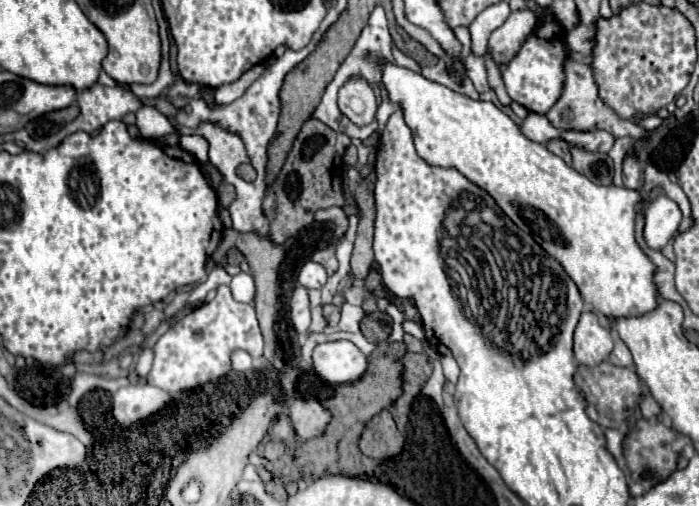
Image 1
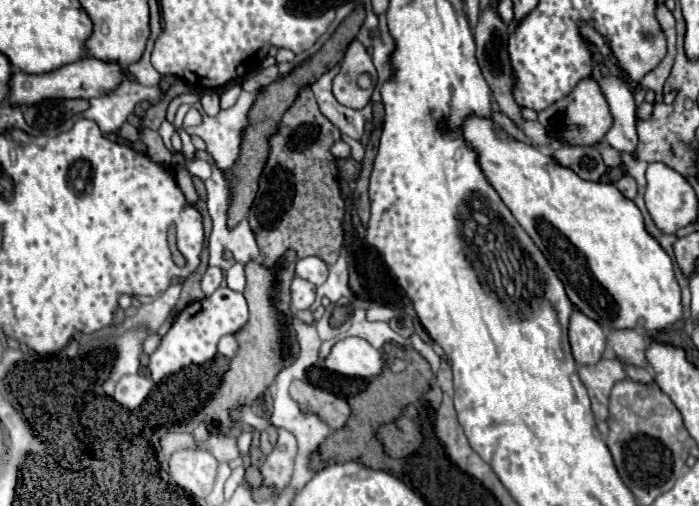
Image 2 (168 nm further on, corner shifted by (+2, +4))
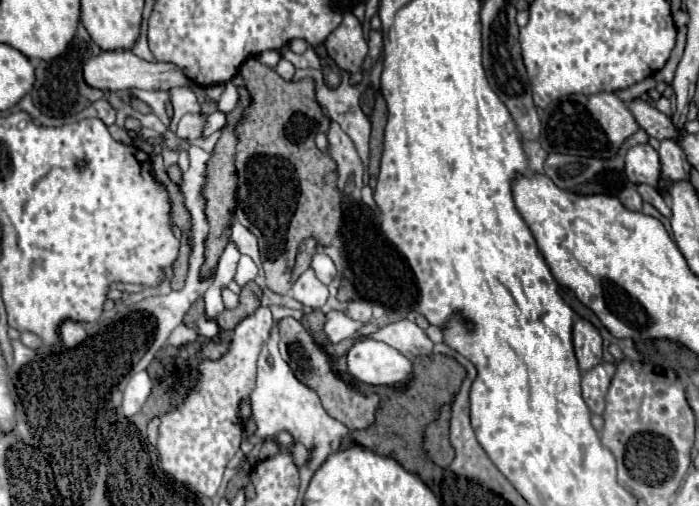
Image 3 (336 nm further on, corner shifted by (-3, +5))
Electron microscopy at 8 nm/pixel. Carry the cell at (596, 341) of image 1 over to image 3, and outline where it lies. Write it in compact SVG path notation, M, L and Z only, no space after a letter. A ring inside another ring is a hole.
M577 319L573 323L573 347L581 371L589 371L597 363L601 363L603 341L599 331L589 321Z

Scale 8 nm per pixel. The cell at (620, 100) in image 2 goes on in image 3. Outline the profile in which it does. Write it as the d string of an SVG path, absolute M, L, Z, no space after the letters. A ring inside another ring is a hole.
M649 143L631 147L625 155L625 175L635 185L645 183L659 191L659 183L663 179L659 153Z

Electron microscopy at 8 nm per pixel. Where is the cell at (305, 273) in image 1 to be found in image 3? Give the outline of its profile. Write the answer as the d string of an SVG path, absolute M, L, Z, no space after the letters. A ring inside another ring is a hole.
M317 251L317 253L315 253L315 257L313 257L313 261L311 261L311 267L315 269L319 281L325 283L325 285L329 285L329 283L335 279L335 275L337 275L335 263L333 263L331 257L327 257L323 251Z

